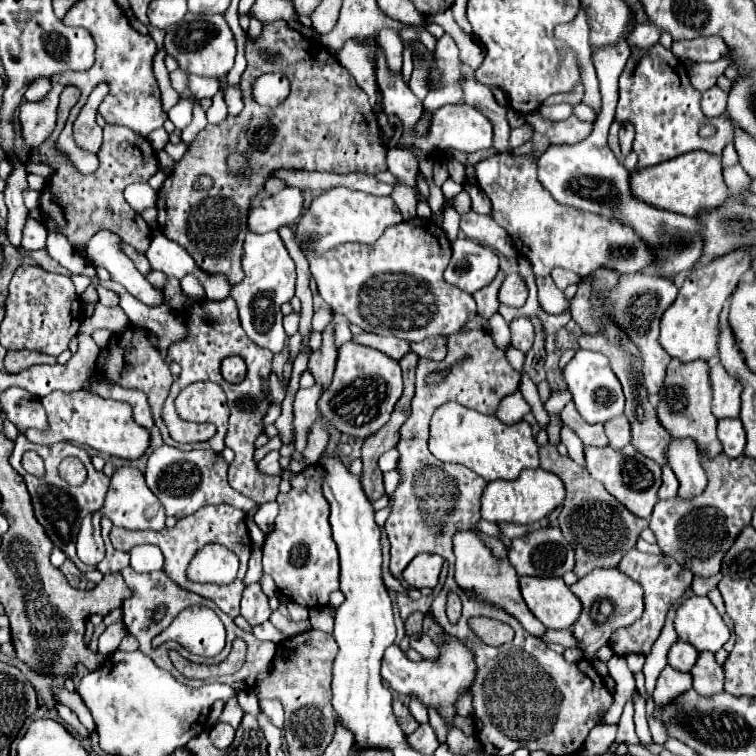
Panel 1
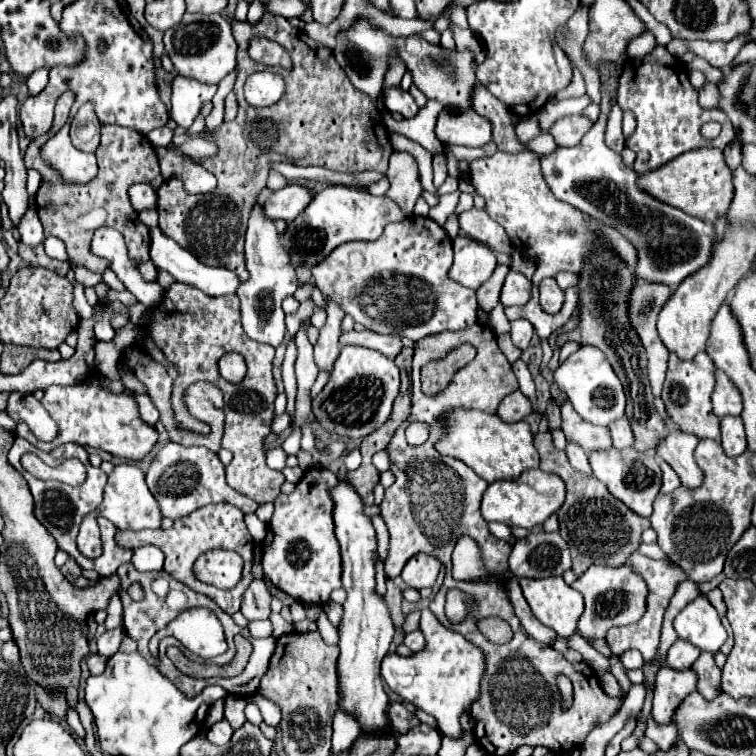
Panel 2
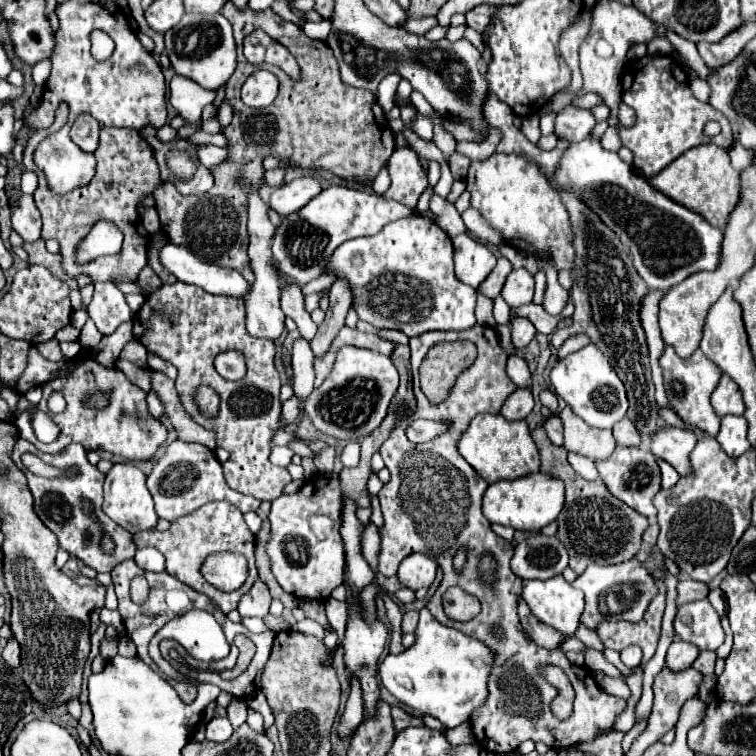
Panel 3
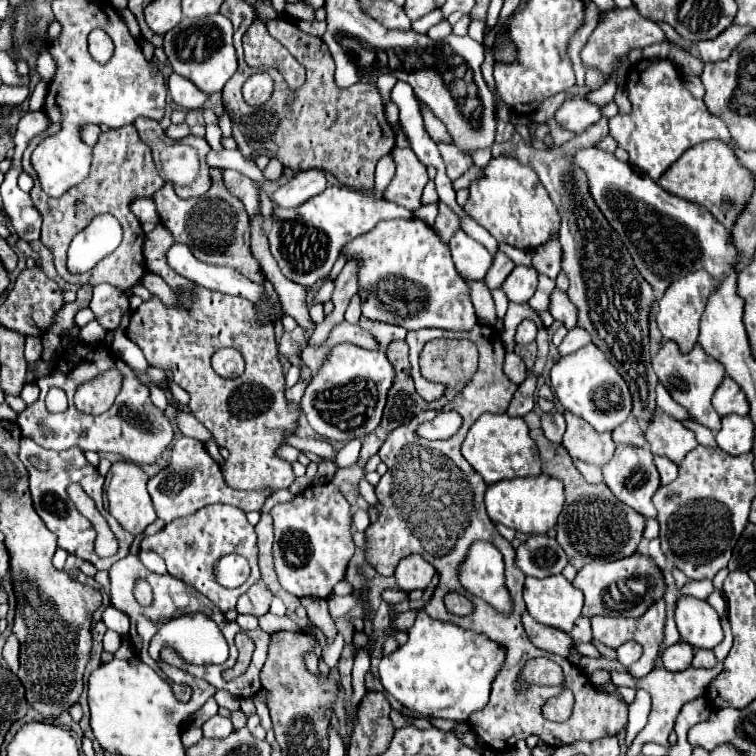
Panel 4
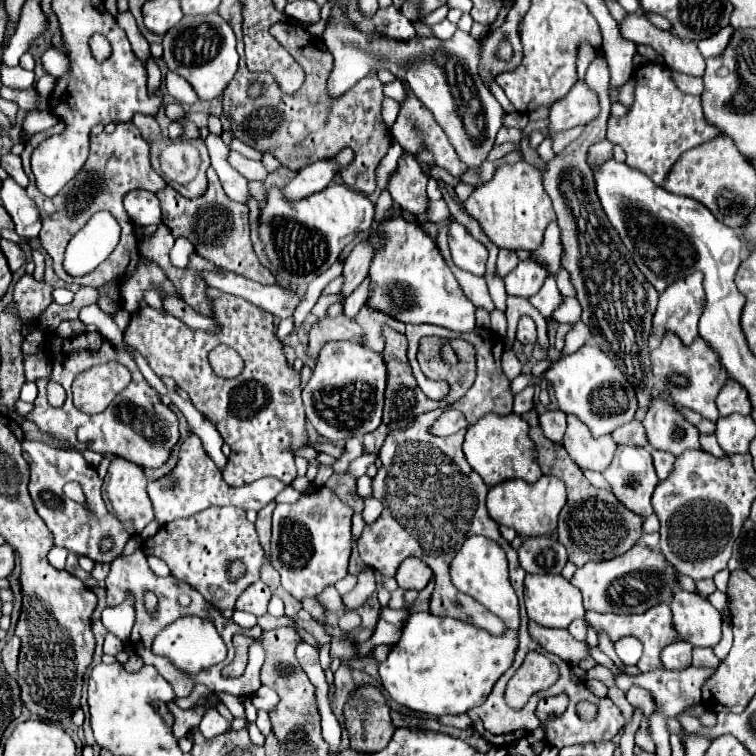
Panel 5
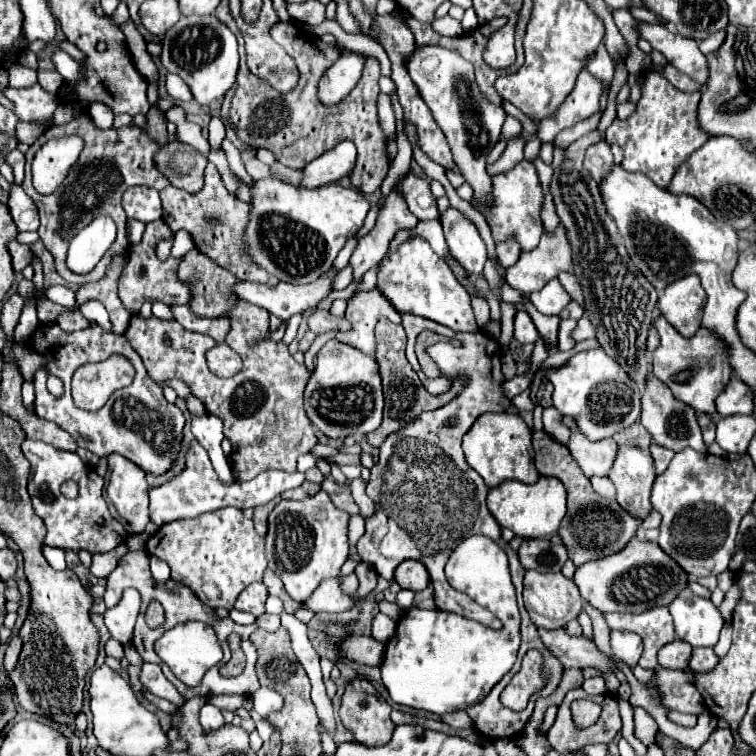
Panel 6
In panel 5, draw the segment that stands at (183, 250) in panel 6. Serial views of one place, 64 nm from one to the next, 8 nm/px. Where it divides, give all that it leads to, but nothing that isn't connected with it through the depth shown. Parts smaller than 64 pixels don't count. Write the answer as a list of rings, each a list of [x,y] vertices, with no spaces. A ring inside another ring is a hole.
[[[180,236],[180,238],[176,238],[176,242],[174,242],[172,250],[170,250],[170,260],[178,268],[186,268],[188,266],[188,256],[192,252],[194,252],[192,242],[188,242],[186,236]]]

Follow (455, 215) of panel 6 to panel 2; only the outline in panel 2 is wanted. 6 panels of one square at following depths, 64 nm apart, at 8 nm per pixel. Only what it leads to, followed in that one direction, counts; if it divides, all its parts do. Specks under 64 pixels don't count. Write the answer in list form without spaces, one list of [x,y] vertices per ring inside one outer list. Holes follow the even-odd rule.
[[[468,236],[454,238],[454,264],[450,268],[450,276],[466,288],[478,290],[482,282],[486,282],[496,268],[494,252]]]

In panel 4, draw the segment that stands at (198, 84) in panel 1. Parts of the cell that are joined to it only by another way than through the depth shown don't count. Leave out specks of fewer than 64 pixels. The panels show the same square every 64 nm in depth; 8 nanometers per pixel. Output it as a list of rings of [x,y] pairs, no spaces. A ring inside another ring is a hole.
[[[170,74],[170,78],[168,78],[168,92],[170,92],[170,96],[172,96],[176,106],[190,108],[190,110],[200,110],[200,106],[208,98],[190,80],[186,80],[186,78],[178,76],[178,74]]]

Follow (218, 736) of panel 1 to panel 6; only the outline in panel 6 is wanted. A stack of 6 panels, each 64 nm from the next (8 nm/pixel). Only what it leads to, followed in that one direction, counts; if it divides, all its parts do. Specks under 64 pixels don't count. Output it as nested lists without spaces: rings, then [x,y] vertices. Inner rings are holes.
[[[206,702],[202,706],[202,710],[200,710],[200,724],[202,724],[204,730],[216,730],[216,728],[220,728],[224,724],[224,716],[216,706]]]

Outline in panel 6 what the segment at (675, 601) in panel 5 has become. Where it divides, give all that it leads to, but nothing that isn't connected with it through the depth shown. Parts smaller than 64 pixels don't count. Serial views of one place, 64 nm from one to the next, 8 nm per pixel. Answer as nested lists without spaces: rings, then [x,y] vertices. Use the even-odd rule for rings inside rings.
[[[686,588],[668,608],[680,640],[692,646],[714,646],[718,642],[724,620],[712,600],[700,598]]]

